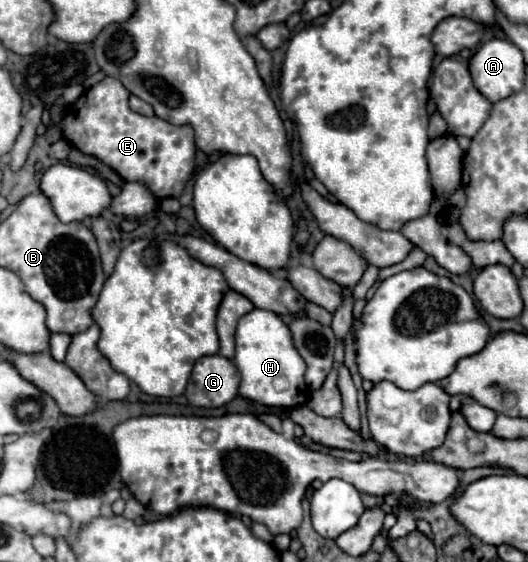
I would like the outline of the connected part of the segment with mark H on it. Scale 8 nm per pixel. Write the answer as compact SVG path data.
M253 308L239 318L233 364L241 372L239 394L247 400L275 408L297 408L309 400L309 388L303 382L303 358L299 358L299 352L291 342L287 324L275 312Z

